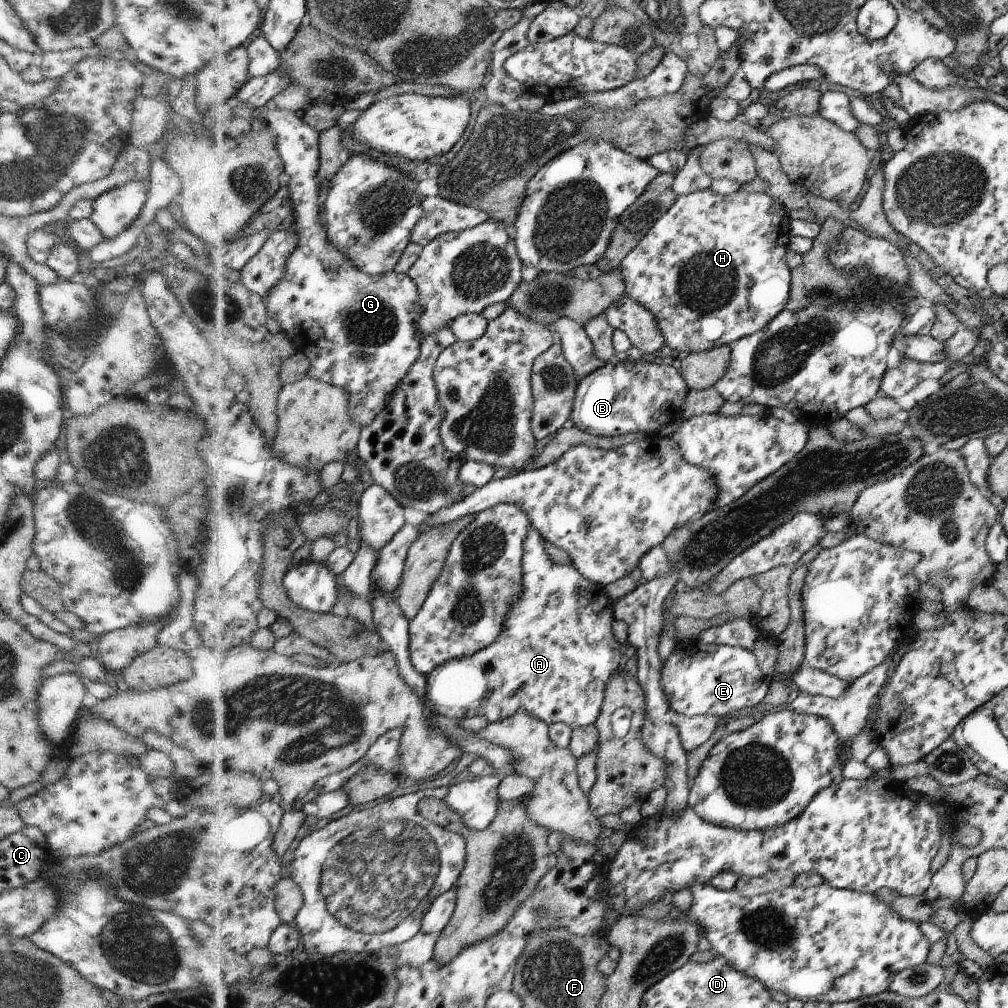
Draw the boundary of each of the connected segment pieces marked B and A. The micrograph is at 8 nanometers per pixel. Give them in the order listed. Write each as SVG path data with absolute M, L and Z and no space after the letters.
M616 356L581 380L570 420L596 436L613 437L630 432L658 434L666 425L682 419L682 407L689 391L680 370L672 365Z
M534 526L530 527L530 538L526 539L526 598L521 598L516 605L507 613L507 620L503 625L502 634L496 641L486 649L482 649L472 657L462 657L448 661L431 673L427 680L427 705L436 713L448 717L451 721L459 721L462 718L472 718L473 716L484 716L489 723L504 720L512 717L516 713L524 711L534 718L542 720L548 726L554 723L564 723L570 725L573 730L583 726L596 724L601 714L601 706L604 704L605 689L608 682L614 675L614 670L618 670L622 652L620 644L616 642L612 634L612 600L604 596L604 588L598 583L590 582L577 568L573 565L559 565L552 562L548 557L545 549L545 539L541 532Z

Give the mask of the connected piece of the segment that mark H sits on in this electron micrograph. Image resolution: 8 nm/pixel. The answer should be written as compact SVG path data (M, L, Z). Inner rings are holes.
M712 188L695 193L682 195L668 213L655 223L652 229L642 238L620 266L622 278L625 281L625 294L637 303L646 307L657 319L657 325L665 337L665 344L670 346L674 355L686 356L690 353L702 353L717 349L724 345L736 344L741 338L749 337L765 328L777 314L784 310L792 292L792 269L787 265L786 253L791 241L791 220L785 205L768 193L744 192L739 189L729 195L721 195Z

